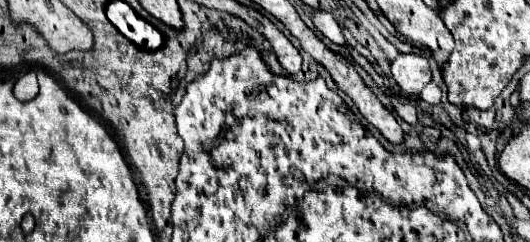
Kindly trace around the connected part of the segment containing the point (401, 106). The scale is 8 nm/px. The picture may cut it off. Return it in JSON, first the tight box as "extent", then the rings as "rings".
{"extent":[395,99,417,125],"rings":[[[395,99],[395,111],[397,111],[397,115],[405,121],[405,123],[409,123],[409,125],[415,125],[417,123],[417,111],[415,111],[415,105],[413,103],[409,103],[409,101],[399,101],[399,99]]]}

